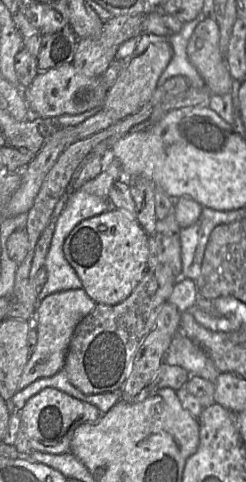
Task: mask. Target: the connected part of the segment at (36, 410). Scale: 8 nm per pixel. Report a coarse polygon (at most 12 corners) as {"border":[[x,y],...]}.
{"border":[[51,387],[20,410],[32,449],[69,453],[93,404]]}

